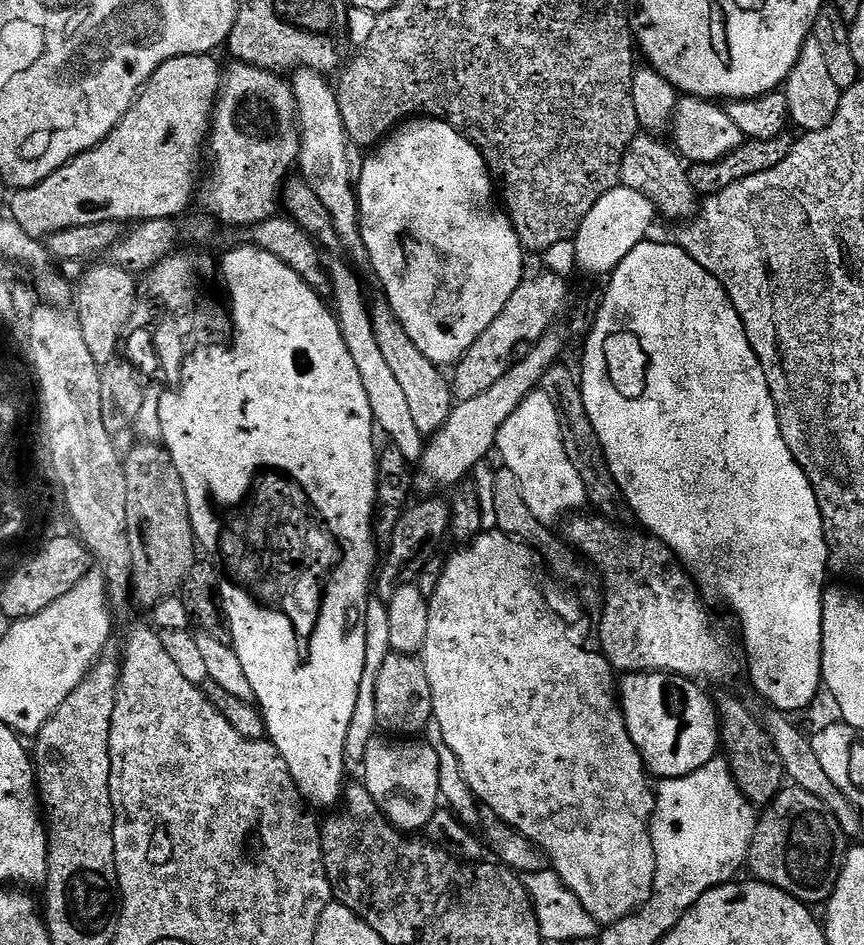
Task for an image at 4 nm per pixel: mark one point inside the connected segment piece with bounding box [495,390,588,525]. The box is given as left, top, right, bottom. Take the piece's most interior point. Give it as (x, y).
(529, 441)

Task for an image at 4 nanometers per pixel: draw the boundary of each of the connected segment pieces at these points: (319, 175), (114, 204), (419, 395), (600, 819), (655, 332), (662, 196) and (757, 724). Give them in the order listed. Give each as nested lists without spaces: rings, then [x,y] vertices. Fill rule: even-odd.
[[[309,68],[295,69],[290,76],[292,93],[296,99],[296,118],[300,125],[298,172],[310,190],[318,194],[318,202],[326,206],[339,247],[348,251],[347,259],[353,265],[367,265],[370,257],[360,223],[360,201],[354,187],[354,168],[352,172],[348,162],[350,141],[342,122],[342,110],[338,106],[335,87],[324,80],[327,79],[321,73]]]
[[[212,54],[206,56],[179,56],[162,62],[162,66],[158,66],[158,70],[154,70],[154,74],[140,89],[135,102],[130,106],[130,110],[126,110],[126,114],[118,122],[118,126],[114,126],[114,130],[110,130],[110,134],[102,143],[86,150],[82,155],[74,157],[69,164],[64,164],[54,174],[50,174],[50,178],[38,182],[34,187],[22,188],[11,193],[11,219],[16,220],[18,226],[22,226],[22,230],[26,230],[26,234],[37,238],[47,238],[53,236],[58,230],[66,230],[74,226],[90,226],[94,222],[110,222],[111,220],[139,222],[141,220],[170,220],[179,217],[179,212],[184,211],[192,200],[192,187],[196,184],[196,171],[200,168],[200,151],[203,148],[205,151],[206,141],[210,136],[212,109],[216,106],[216,95],[220,92],[220,77],[222,75],[221,65],[216,65],[216,58]]]
[[[380,302],[377,308],[371,309],[372,326],[374,339],[378,342],[379,349],[382,350],[382,358],[386,358],[386,363],[390,366],[390,371],[394,374],[394,379],[398,381],[403,396],[406,397],[410,415],[414,418],[414,423],[425,438],[431,437],[433,432],[437,432],[446,422],[446,418],[452,413],[454,407],[454,393],[451,383],[446,379],[441,369],[417,346],[406,334],[402,322],[392,313],[392,307],[386,302]]]
[[[485,531],[473,542],[463,545],[458,550],[461,552],[454,553],[445,562],[436,589],[430,592],[422,659],[426,678],[430,678],[432,714],[442,726],[442,738],[446,746],[454,750],[454,758],[458,758],[458,766],[462,766],[468,789],[476,795],[477,801],[502,822],[522,833],[544,853],[550,861],[550,868],[556,872],[565,887],[573,892],[590,918],[596,920],[600,926],[616,924],[637,911],[652,890],[656,859],[648,826],[652,820],[656,798],[653,785],[648,785],[650,773],[644,767],[644,760],[626,730],[612,665],[605,656],[596,660],[596,656],[580,652],[580,648],[576,648],[576,632],[564,632],[564,624],[556,624],[556,620],[552,620],[552,616],[544,612],[544,604],[540,604],[536,588],[532,588],[532,580],[528,580],[528,545],[517,542],[502,531],[491,531]]]
[[[645,242],[634,246],[634,250],[630,250],[630,254],[626,254],[626,258],[622,258],[622,262],[611,272],[608,282],[608,289],[605,290],[604,296],[602,295],[600,309],[596,312],[596,321],[592,327],[592,333],[588,335],[588,339],[583,341],[582,344],[582,348],[584,348],[584,365],[578,368],[578,379],[580,381],[580,389],[582,390],[582,398],[586,402],[586,414],[594,426],[594,434],[598,434],[598,442],[602,446],[604,457],[610,466],[610,474],[614,474],[614,482],[618,482],[618,486],[622,490],[624,501],[628,503],[628,512],[640,519],[641,525],[639,524],[639,527],[645,533],[651,534],[656,539],[662,541],[677,556],[680,563],[688,569],[692,579],[696,581],[701,589],[709,588],[710,591],[717,592],[732,607],[732,612],[740,619],[740,628],[744,631],[744,648],[748,651],[746,668],[747,671],[748,668],[752,671],[752,680],[756,683],[757,690],[772,703],[769,705],[773,709],[785,714],[793,714],[792,712],[798,711],[799,708],[806,707],[819,692],[822,692],[822,606],[824,605],[824,590],[826,587],[824,575],[827,577],[830,569],[828,566],[828,547],[824,537],[824,523],[822,522],[820,507],[818,506],[818,498],[814,494],[814,490],[810,486],[802,466],[798,466],[794,454],[790,454],[790,446],[786,446],[786,442],[782,438],[780,419],[776,413],[774,398],[770,394],[770,386],[766,382],[766,374],[762,370],[762,366],[746,338],[742,318],[738,314],[738,310],[734,310],[726,290],[718,282],[718,278],[714,278],[714,274],[710,274],[702,266],[698,266],[698,262],[694,262],[694,258],[690,258],[690,254],[686,254],[686,250],[681,248],[679,243],[651,244],[651,242]]]
[[[640,134],[630,142],[620,167],[620,184],[642,194],[668,220],[687,222],[700,210],[701,201],[688,177],[685,161],[675,147],[662,144],[655,135]]]
[[[724,696],[718,700],[718,715],[720,717],[720,734],[722,748],[726,759],[732,768],[732,777],[740,787],[742,794],[753,806],[768,806],[779,794],[786,777],[784,767],[774,750],[774,742],[766,734],[761,721],[752,717],[752,712],[740,700],[732,696]]]

